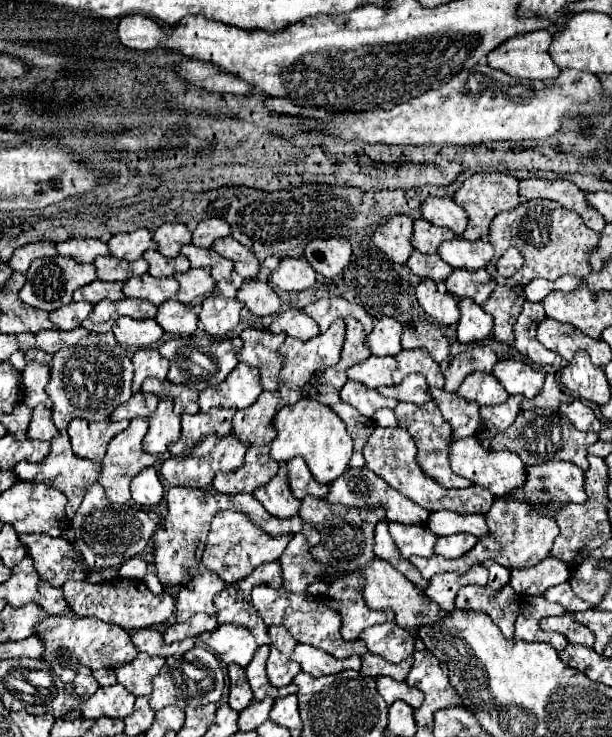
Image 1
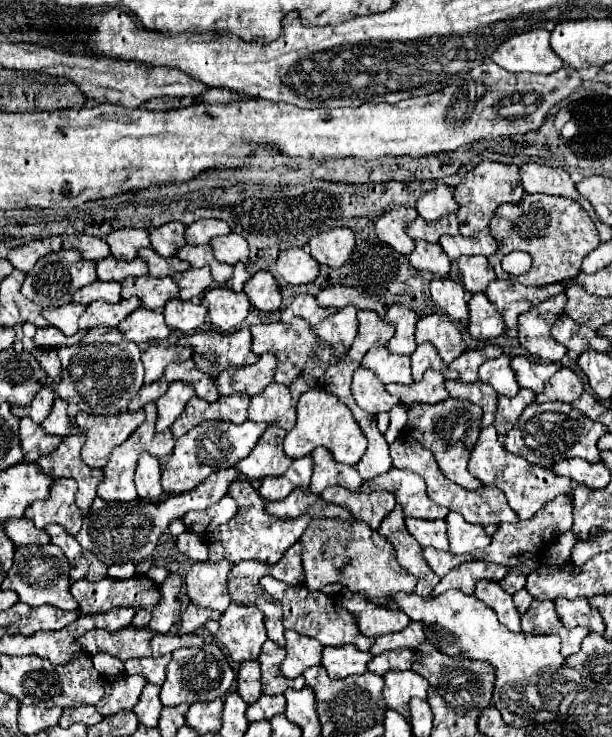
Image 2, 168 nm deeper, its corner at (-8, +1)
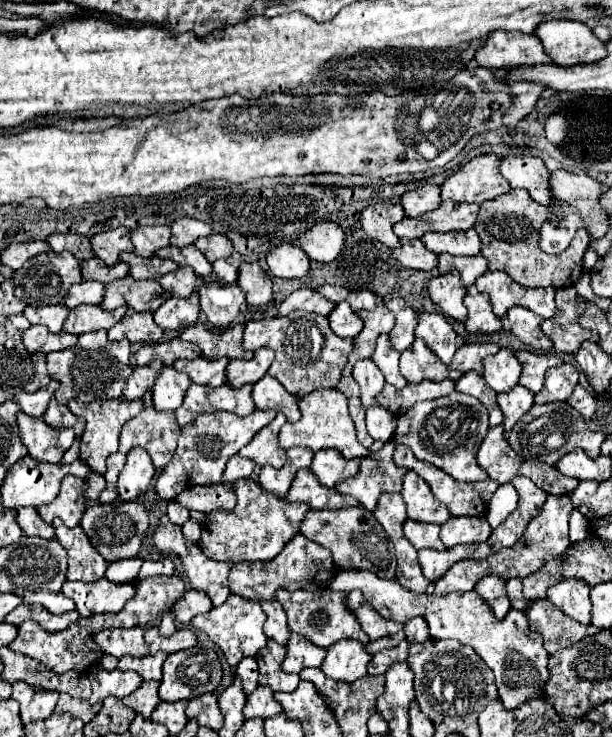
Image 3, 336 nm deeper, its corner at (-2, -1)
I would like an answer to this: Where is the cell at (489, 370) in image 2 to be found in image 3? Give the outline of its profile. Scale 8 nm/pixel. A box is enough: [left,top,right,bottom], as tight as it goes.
[484,349,522,393]

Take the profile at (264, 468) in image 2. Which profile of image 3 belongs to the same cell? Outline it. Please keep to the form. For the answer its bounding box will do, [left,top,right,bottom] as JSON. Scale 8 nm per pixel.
[240,413,286,469]

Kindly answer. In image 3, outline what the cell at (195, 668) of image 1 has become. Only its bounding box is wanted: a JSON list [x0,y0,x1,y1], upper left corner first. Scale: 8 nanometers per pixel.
[160,647,222,701]

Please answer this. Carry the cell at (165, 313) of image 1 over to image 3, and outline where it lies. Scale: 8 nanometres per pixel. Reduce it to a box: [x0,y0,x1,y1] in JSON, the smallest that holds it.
[154,297,200,329]

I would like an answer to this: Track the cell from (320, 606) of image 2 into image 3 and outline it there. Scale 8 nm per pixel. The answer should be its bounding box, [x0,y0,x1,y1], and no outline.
[278,591,368,647]

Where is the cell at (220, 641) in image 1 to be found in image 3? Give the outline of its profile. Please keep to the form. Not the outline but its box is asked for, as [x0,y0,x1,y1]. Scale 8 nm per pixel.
[190,595,268,667]

